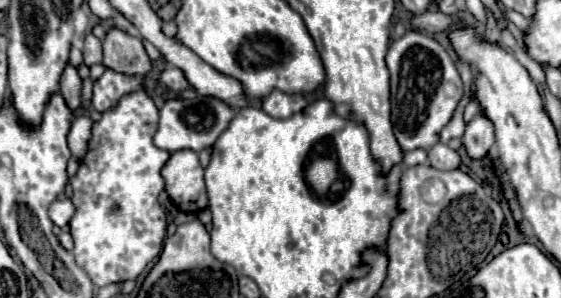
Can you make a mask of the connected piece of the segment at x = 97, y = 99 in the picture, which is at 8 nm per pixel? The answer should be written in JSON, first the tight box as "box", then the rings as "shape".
{"box":[92,68,144,112],"shape":[[[108,68],[96,82],[92,90],[92,108],[98,112],[106,112],[116,108],[118,100],[124,94],[132,94],[144,88],[144,80],[140,76],[128,76]]]}

